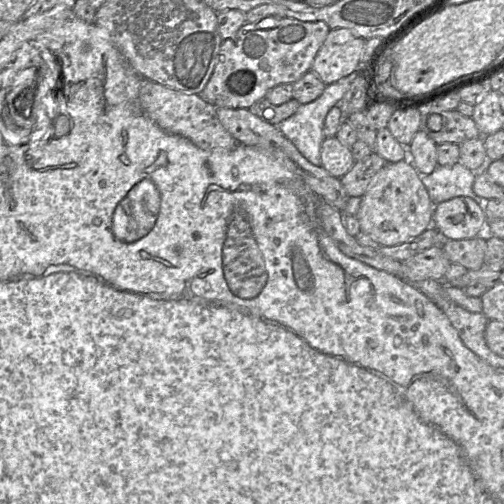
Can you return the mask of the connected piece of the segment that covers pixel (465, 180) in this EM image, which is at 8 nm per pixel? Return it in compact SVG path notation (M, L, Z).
M458 162L453 166L438 165L432 173L422 176L422 183L433 205L455 197L470 197L484 206L484 201L487 200L483 200L473 191L475 178L476 172Z

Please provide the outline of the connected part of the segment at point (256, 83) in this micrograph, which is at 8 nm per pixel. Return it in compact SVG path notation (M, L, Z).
M266 18L257 24L245 23L235 34L234 37L222 42L220 47L218 61L204 90L200 93L200 97L207 103L216 108L232 108L232 109L249 109L253 104L265 98L267 92L281 84L293 84L298 81L304 74L311 70L312 63L326 37L330 32L329 26L322 21L303 22L292 18Z

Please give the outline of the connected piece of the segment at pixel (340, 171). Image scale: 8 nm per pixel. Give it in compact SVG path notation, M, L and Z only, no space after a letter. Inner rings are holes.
M335 136L325 138L321 145L321 167L335 178L342 178L355 164L351 148Z

